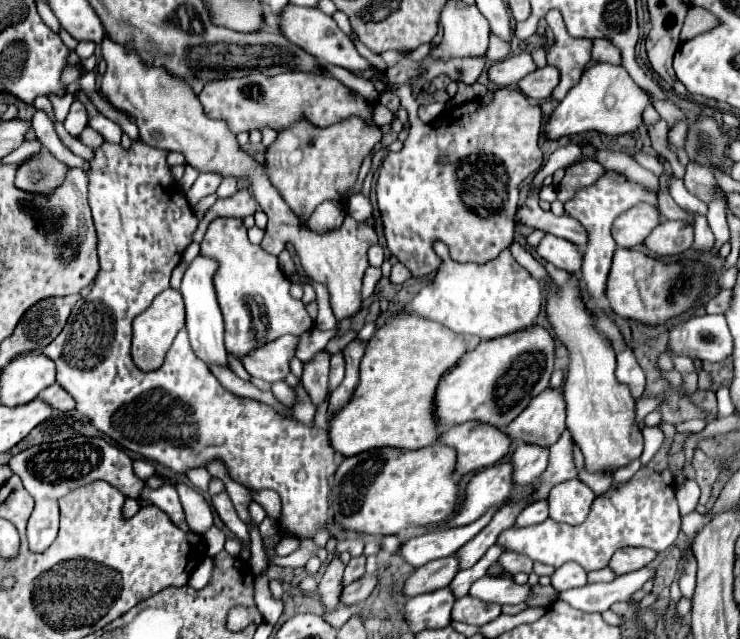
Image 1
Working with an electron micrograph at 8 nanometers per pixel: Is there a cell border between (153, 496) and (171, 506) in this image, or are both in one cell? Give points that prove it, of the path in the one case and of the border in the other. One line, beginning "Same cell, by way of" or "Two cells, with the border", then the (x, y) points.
Same cell, by way of (162, 503)

